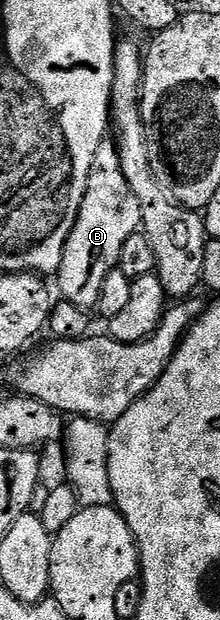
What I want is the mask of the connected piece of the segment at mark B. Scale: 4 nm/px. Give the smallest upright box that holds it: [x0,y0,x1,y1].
[58,142,141,310]

